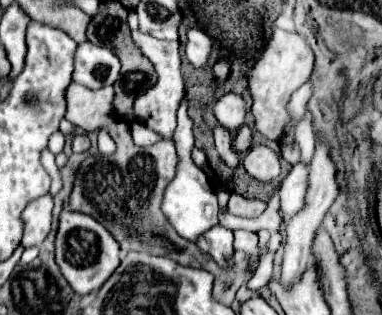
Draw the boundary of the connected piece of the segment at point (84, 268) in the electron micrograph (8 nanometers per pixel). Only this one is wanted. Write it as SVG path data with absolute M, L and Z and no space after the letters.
M68 209L60 213L54 245L56 245L56 263L68 285L78 295L98 291L120 263L118 259L120 247L114 241L114 237L98 221L94 221L90 215L84 213L74 213Z

